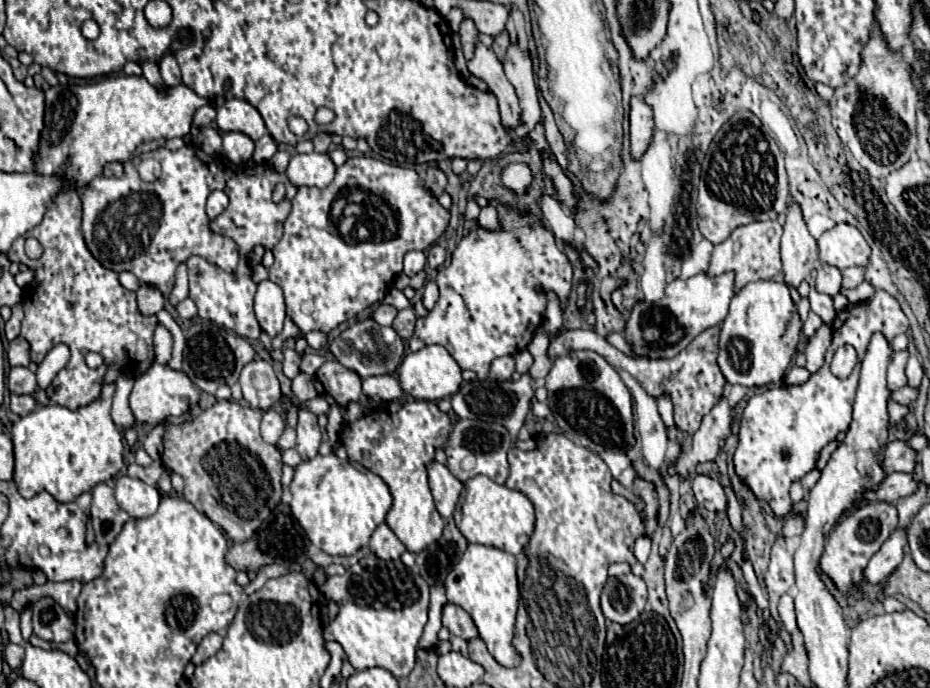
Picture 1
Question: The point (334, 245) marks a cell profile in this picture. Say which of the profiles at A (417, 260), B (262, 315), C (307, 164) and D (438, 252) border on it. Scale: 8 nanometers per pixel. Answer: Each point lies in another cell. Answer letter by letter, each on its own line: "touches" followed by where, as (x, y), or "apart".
A: touches (408, 252)
B: touches (282, 293)
C: touches (318, 186)
D: touches (432, 246)

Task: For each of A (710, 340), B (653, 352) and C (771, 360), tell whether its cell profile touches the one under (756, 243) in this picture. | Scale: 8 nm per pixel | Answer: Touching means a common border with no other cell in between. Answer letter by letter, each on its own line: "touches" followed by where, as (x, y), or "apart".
A: apart
B: touches (722, 274)
C: touches (764, 279)

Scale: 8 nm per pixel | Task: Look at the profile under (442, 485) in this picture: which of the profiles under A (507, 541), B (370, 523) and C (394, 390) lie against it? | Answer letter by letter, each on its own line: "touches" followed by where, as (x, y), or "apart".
A: touches (457, 502)
B: apart
C: apart

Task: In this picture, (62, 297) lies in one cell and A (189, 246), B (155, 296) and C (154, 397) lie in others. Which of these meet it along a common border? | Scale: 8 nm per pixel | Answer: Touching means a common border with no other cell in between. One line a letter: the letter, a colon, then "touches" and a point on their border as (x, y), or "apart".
A: touches (85, 243)
B: touches (139, 309)
C: touches (145, 371)

